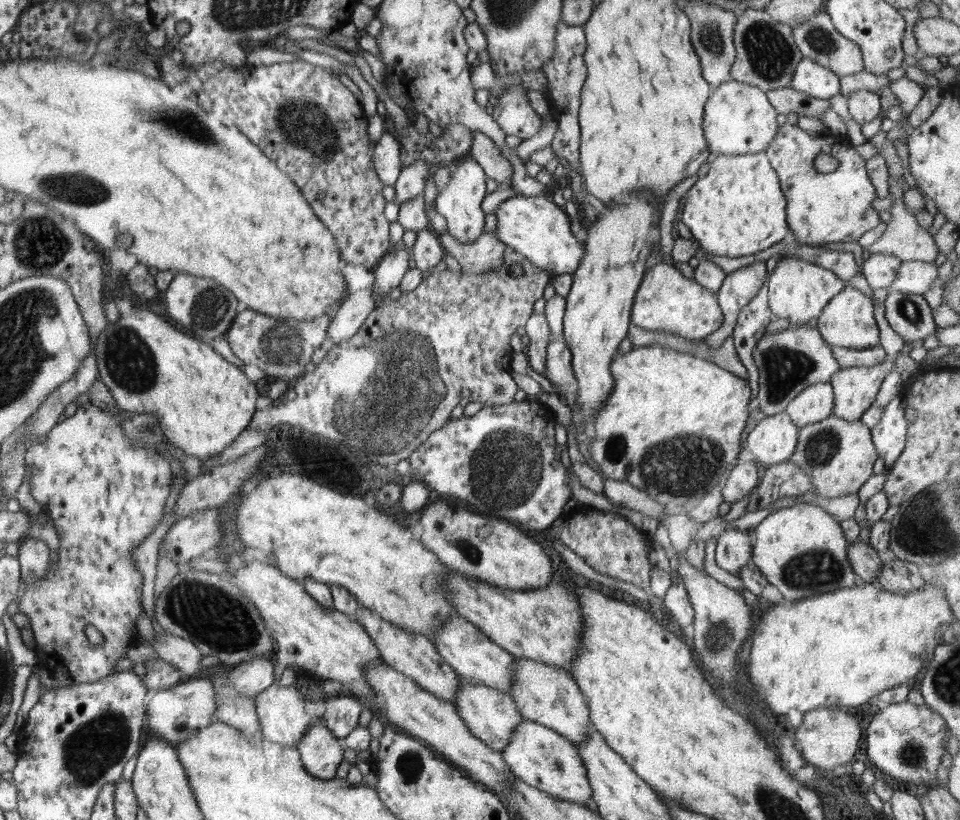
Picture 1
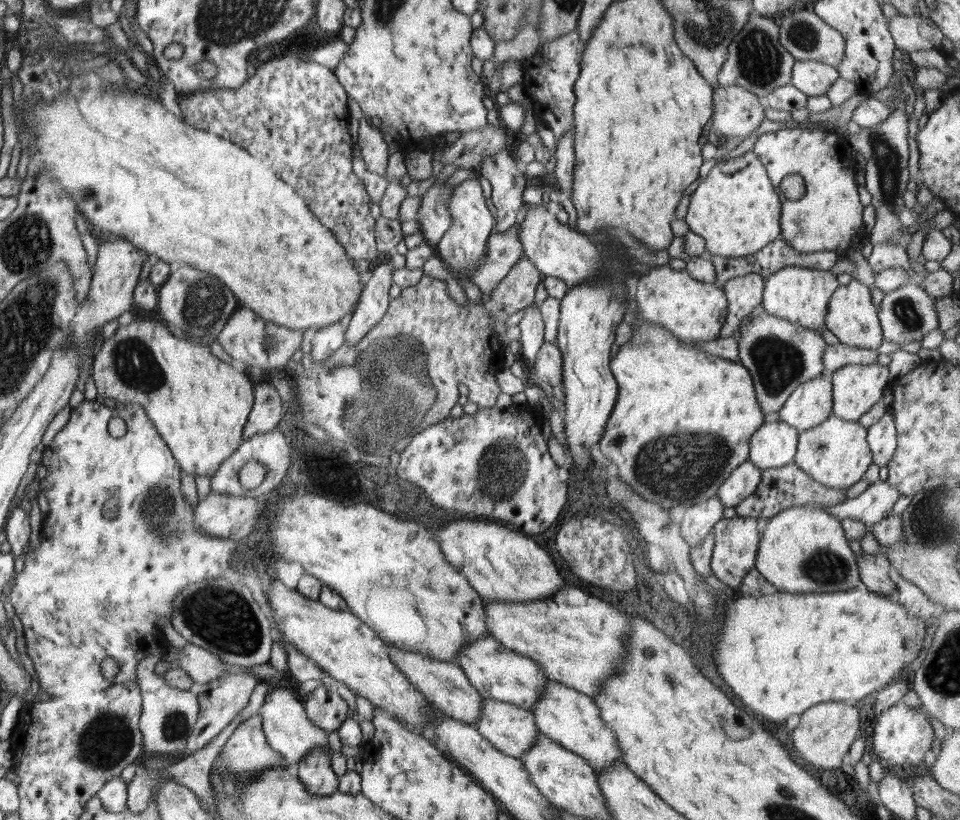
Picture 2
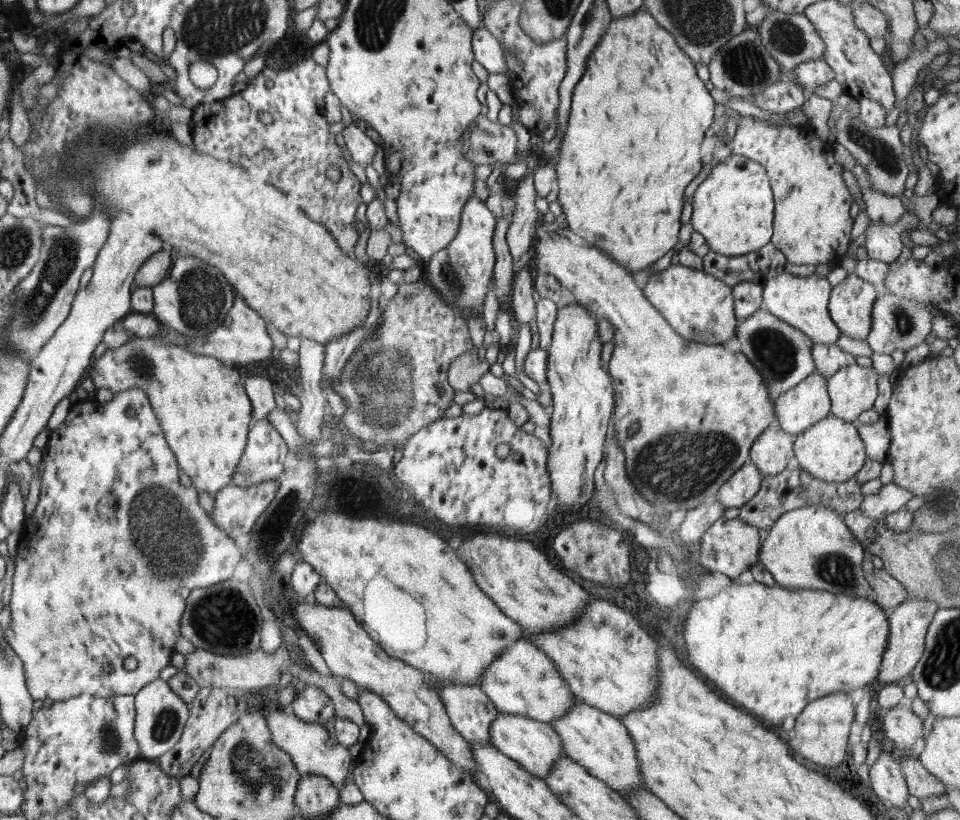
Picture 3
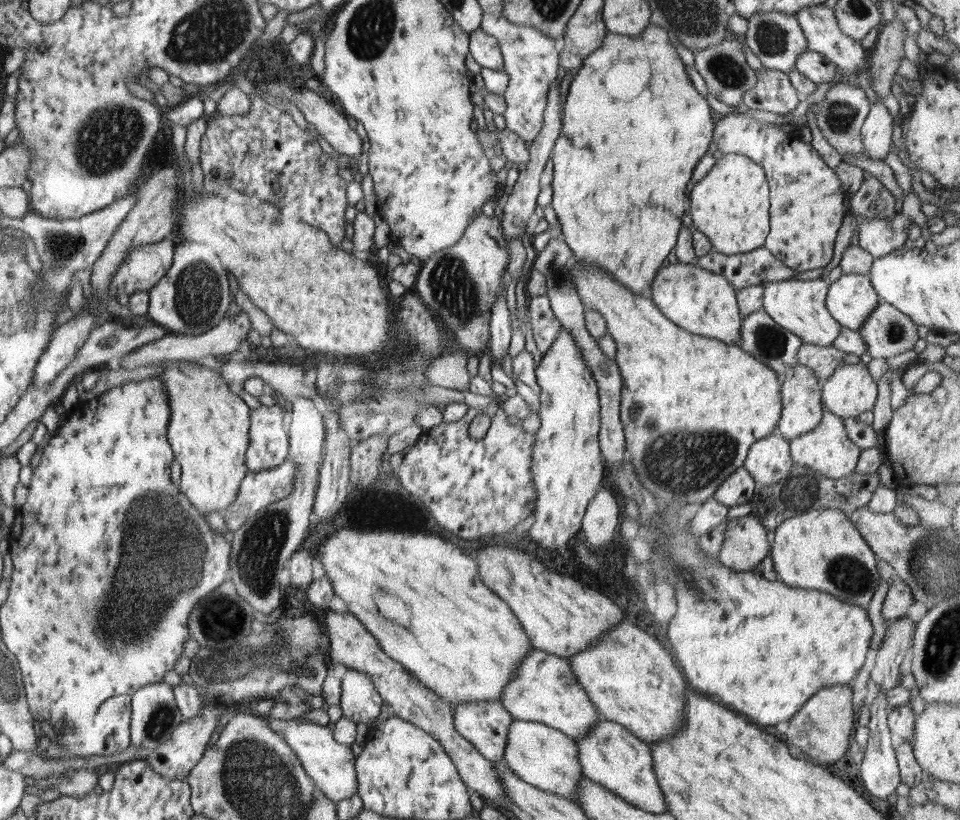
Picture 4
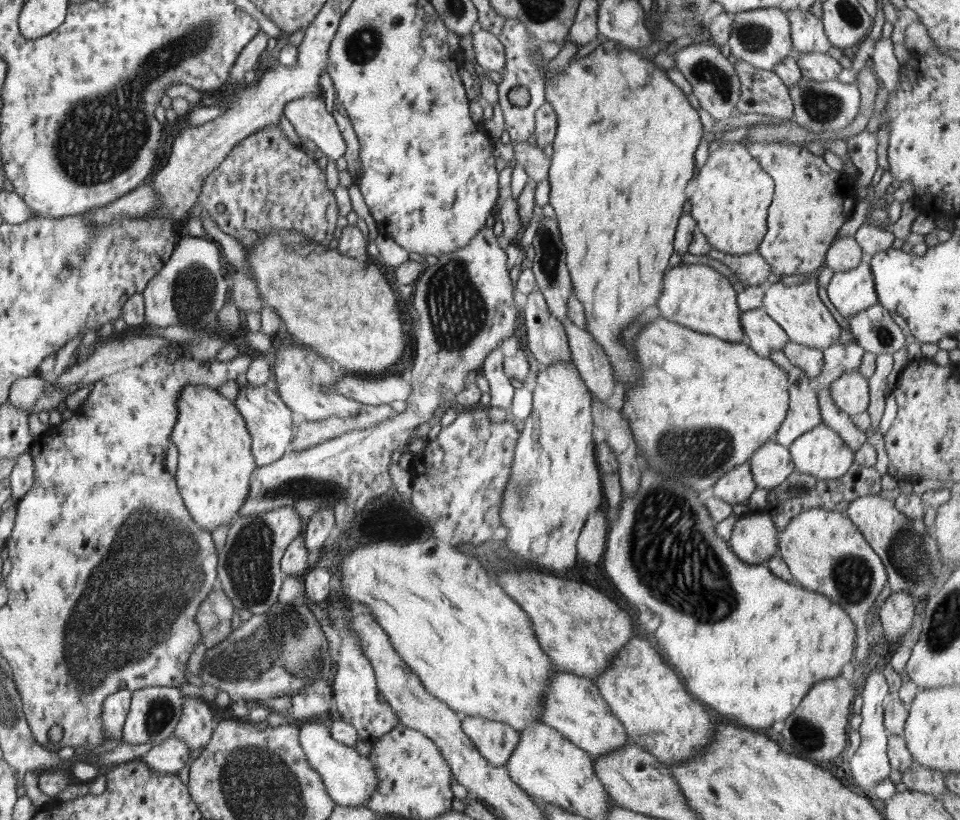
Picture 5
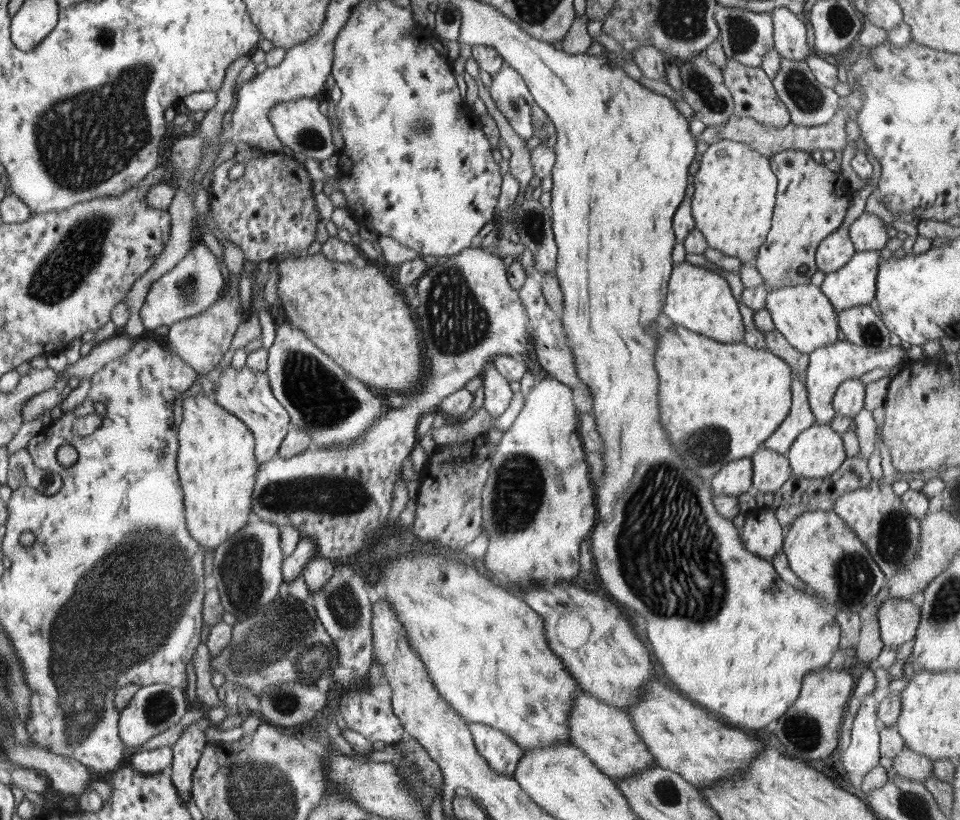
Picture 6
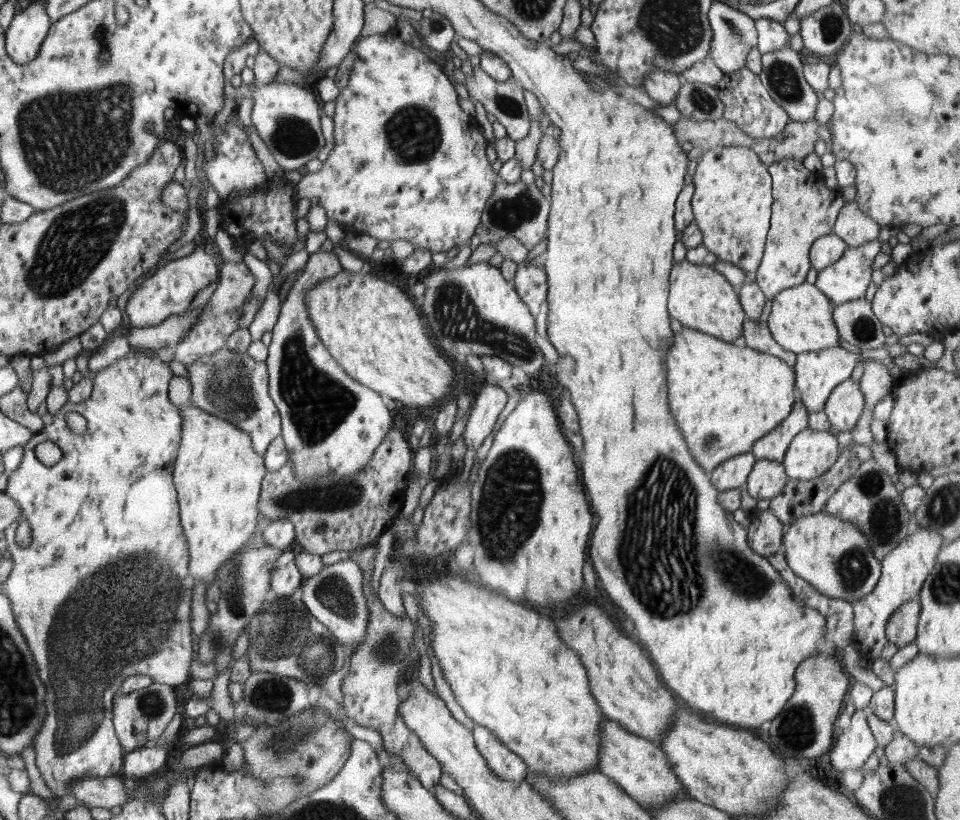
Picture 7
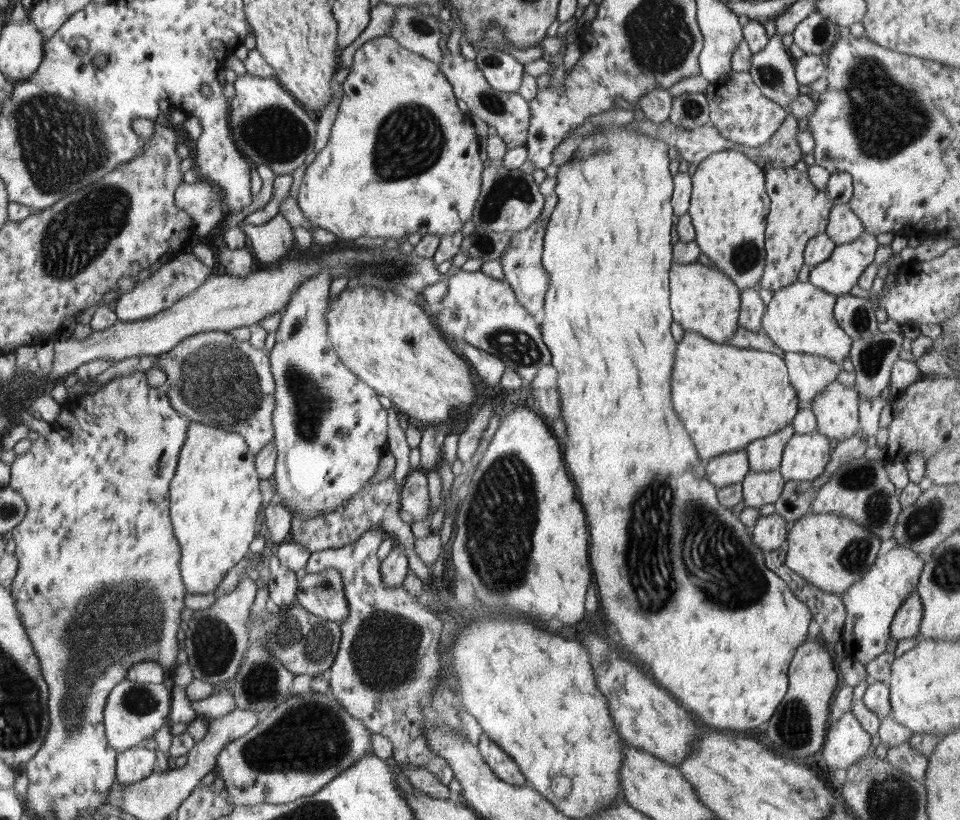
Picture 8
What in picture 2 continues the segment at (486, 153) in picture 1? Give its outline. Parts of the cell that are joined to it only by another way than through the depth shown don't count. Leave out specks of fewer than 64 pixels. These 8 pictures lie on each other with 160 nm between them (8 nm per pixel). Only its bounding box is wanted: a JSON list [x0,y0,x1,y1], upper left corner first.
[480,149,524,235]

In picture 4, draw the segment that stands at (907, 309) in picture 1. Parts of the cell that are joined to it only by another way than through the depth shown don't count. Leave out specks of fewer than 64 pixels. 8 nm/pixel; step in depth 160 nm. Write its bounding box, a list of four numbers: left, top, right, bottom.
[859,300,923,359]

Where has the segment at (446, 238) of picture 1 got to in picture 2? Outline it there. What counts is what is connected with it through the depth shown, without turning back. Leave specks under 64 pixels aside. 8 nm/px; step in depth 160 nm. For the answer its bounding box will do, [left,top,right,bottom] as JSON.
[471,226,524,296]

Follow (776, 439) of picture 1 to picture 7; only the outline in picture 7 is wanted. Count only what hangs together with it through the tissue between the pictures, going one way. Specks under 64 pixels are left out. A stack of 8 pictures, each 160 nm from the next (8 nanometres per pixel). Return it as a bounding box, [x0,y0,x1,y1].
[746,459,788,502]

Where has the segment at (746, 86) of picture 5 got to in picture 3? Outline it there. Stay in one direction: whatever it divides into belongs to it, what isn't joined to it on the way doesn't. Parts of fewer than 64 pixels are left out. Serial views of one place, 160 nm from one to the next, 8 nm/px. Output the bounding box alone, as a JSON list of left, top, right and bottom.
[751,78,804,113]

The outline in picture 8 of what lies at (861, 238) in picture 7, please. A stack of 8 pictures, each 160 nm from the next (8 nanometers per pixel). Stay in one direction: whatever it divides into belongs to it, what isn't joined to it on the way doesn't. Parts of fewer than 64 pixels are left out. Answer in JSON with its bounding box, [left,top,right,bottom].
[825,203,864,246]

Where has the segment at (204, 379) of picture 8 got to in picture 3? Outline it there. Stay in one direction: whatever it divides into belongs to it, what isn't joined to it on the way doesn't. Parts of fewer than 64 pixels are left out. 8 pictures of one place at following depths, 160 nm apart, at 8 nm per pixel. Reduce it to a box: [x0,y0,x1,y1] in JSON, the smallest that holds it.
[230,418,289,484]

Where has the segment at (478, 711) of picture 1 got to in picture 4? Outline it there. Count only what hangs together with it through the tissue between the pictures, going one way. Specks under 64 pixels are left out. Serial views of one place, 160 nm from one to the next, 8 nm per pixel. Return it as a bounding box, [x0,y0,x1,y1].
[502,721,584,802]

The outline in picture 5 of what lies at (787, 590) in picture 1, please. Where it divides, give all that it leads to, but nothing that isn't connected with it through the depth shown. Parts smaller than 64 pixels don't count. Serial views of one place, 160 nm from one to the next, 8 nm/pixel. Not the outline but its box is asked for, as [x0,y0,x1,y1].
[777,508,888,636]

